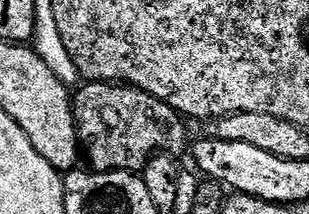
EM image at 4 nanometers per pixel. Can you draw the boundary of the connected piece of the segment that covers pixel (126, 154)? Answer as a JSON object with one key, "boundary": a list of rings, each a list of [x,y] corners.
{"boundary":[[[88,81],[83,85],[85,87],[80,92],[72,95],[72,116],[76,118],[79,146],[92,162],[89,163],[91,170],[140,173],[147,166],[149,159],[157,153],[176,153],[183,145],[185,120],[169,103],[163,103],[158,97],[137,87],[118,83]]]}

